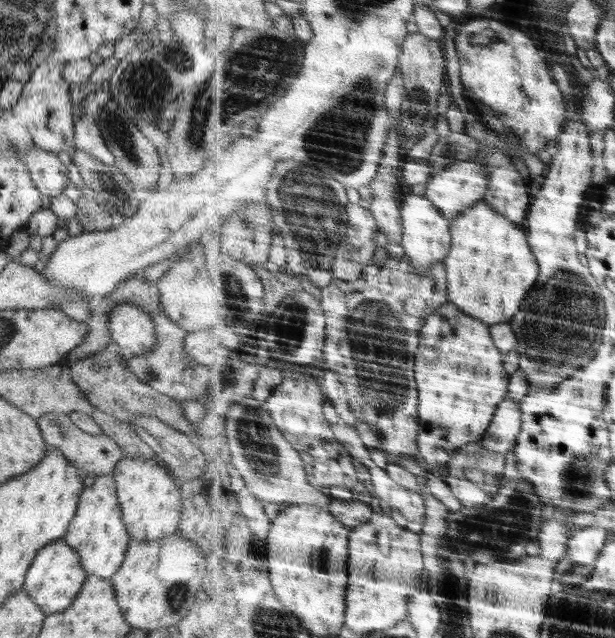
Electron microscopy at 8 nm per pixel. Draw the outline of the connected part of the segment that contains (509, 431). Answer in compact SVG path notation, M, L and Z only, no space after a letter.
M512 395L510 399L501 403L498 408L498 415L494 419L494 427L486 433L486 447L492 451L500 453L510 453L518 445L518 437L524 427L524 411L520 409L520 402L516 401Z

